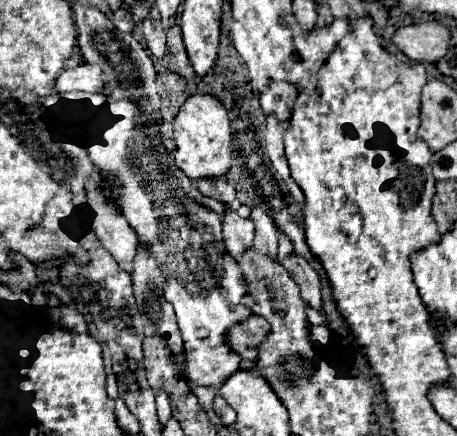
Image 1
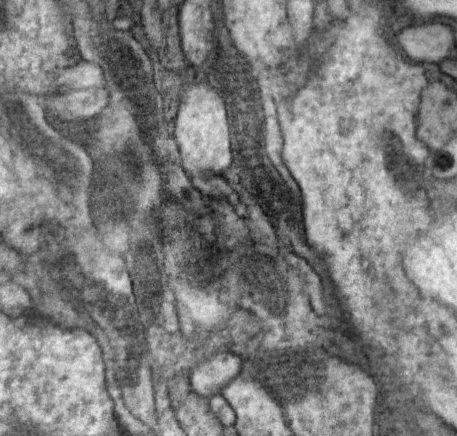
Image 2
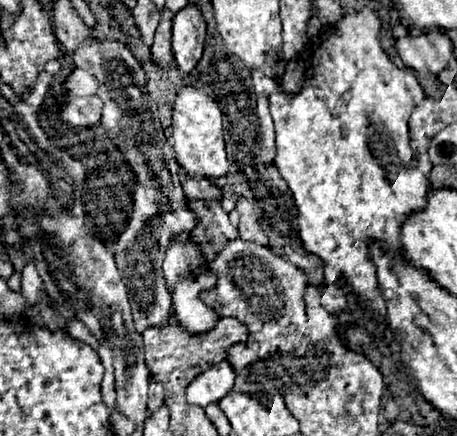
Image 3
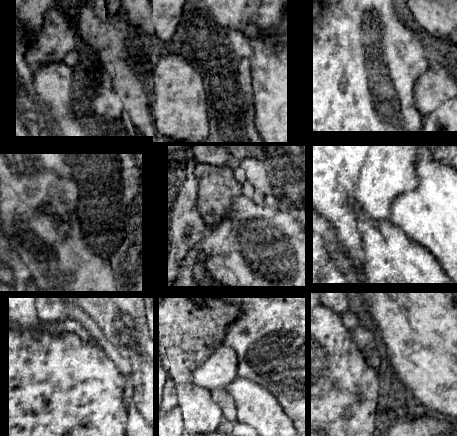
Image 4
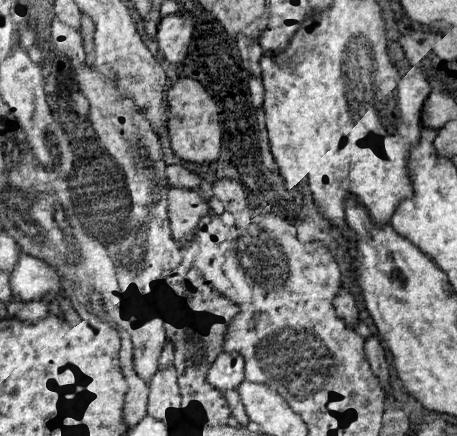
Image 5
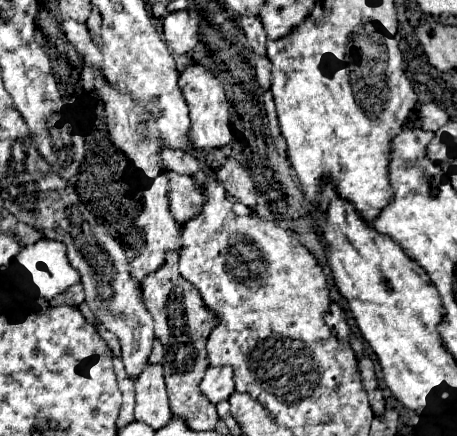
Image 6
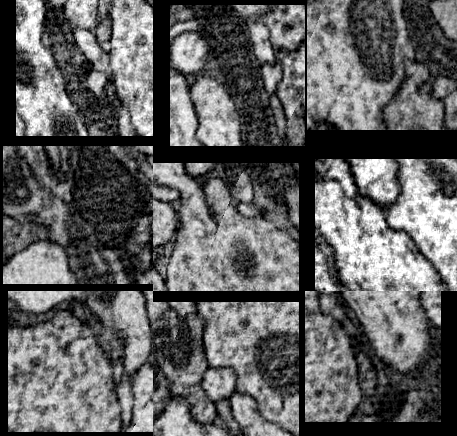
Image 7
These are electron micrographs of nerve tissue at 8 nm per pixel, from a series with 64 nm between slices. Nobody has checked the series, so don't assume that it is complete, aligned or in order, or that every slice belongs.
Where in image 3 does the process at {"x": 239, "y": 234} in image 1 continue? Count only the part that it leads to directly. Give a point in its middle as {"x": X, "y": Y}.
{"x": 214, "y": 230}

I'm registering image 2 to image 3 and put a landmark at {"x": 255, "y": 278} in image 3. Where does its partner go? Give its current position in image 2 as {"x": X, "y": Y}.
{"x": 259, "y": 268}

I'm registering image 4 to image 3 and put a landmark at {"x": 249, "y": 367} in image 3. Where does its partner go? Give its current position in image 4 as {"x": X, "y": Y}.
{"x": 254, "y": 349}

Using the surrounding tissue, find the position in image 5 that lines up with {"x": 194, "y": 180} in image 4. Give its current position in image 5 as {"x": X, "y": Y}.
{"x": 173, "y": 208}

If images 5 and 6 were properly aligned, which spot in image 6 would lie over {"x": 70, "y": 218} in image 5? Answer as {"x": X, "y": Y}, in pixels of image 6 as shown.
{"x": 80, "y": 210}

